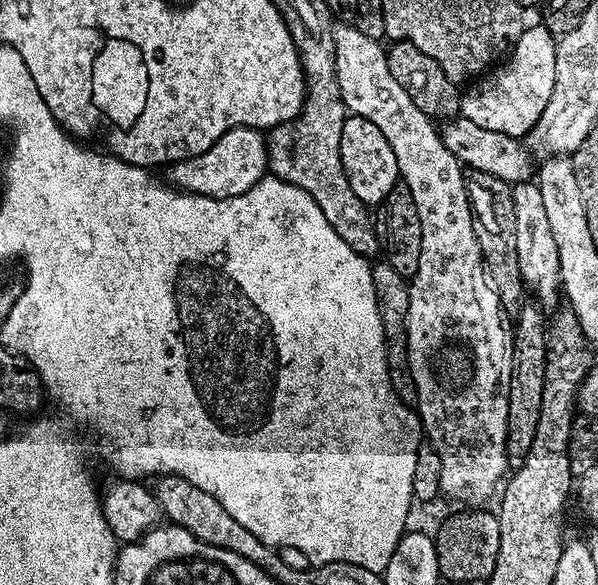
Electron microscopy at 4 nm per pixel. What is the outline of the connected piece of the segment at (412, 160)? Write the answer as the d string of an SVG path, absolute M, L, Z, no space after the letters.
M337 23L332 33L336 47L338 90L345 109L353 116L374 122L374 126L386 134L386 142L390 142L394 150L403 183L408 184L410 194L414 194L414 206L418 206L418 218L422 222L422 254L418 258L418 274L410 278L408 286L408 361L416 387L414 408L420 427L427 443L431 444L442 462L440 490L445 497L448 495L452 500L461 500L464 503L461 505L484 506L487 505L484 503L488 495L497 491L505 475L504 467L510 464L506 454L506 434L512 342L509 329L504 329L505 317L498 294L485 279L478 238L472 225L472 207L464 185L466 172L454 154L446 150L437 125L429 116L422 114L422 110L410 102L410 94L406 94L406 90L394 82L385 45L366 34L358 34L358 30L348 24Z

